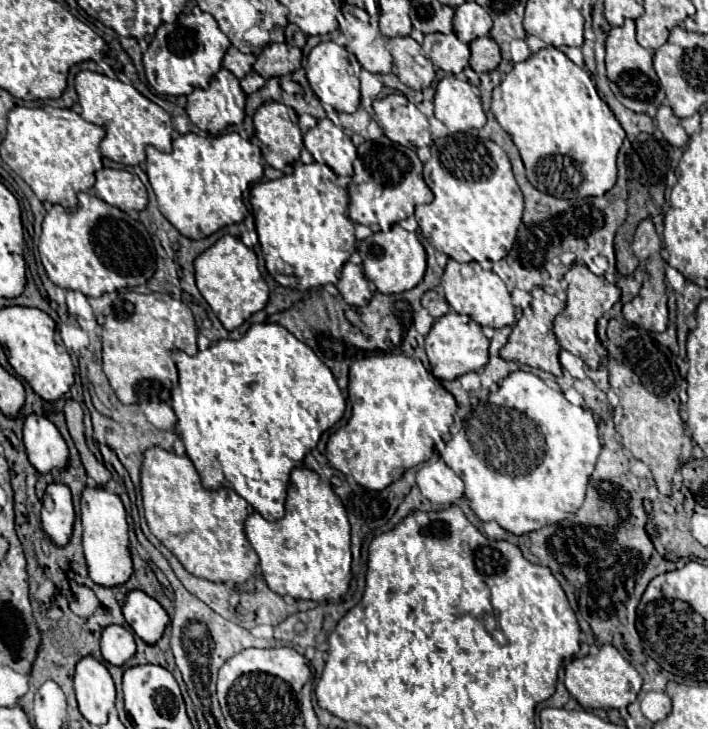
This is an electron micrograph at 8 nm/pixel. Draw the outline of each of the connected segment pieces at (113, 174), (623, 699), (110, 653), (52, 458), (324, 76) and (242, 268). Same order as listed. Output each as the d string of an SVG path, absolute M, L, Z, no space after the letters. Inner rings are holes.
M100 169L96 173L94 195L118 207L120 211L142 211L148 205L148 193L136 173L126 169Z
M602 645L598 655L586 655L566 665L566 689L584 709L622 709L636 701L642 687L638 671L618 653L614 645Z
M110 625L102 633L100 651L102 651L104 661L108 661L110 665L116 665L116 667L122 667L136 653L134 637L124 627Z
M28 415L24 423L24 445L32 467L46 475L54 469L68 469L68 447L46 417Z
M324 41L318 43L310 55L308 55L308 65L306 65L306 77L310 81L312 91L316 93L316 97L326 103L332 105L336 111L344 111L344 113L354 113L360 105L360 63L358 59L346 51L344 47L336 45L334 41Z
M224 235L194 261L196 287L212 307L220 323L232 331L252 313L258 313L268 301L268 285L258 271L258 257L238 237Z

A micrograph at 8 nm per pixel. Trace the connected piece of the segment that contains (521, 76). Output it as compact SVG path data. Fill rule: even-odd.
M528 37L522 41L512 41L510 45L512 61L516 63L512 71L502 79L492 93L492 113L500 127L512 137L518 147L528 181L542 193L558 199L578 199L578 197L598 197L610 191L616 183L616 155L626 137L622 125L606 105L588 71L574 65L562 51L548 45L538 37Z

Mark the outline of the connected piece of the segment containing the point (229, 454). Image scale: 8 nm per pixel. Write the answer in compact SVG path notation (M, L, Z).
M256 323L248 329L248 333L238 339L238 341L230 341L230 339L222 339L218 343L212 343L206 351L198 351L196 355L186 355L184 351L174 351L172 353L172 359L176 361L176 367L178 371L179 383L177 388L172 390L171 403L172 408L176 411L176 417L178 417L178 429L180 429L180 435L182 435L182 441L184 441L184 447L186 447L186 455L190 457L190 461L194 463L200 479L202 479L202 485L206 489L218 489L218 487L230 487L234 489L242 499L246 499L254 511L258 511L266 521L278 521L284 517L284 501L286 501L286 489L288 489L288 479L290 479L290 471L304 459L306 453L310 453L320 435L334 427L342 415L344 415L344 409L346 409L346 401L344 401L344 395L336 378L332 375L332 371L316 357L316 353L302 341L298 341L290 331L286 331L282 325L278 323Z

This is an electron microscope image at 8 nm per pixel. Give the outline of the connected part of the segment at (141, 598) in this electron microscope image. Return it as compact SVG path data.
M130 591L126 595L122 613L132 631L146 645L156 645L170 621L162 605L142 591Z

